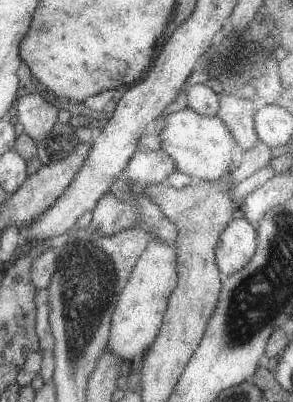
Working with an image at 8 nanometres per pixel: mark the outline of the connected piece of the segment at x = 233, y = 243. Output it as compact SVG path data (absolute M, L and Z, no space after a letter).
M238 214L226 224L216 244L214 258L220 272L220 280L224 282L230 274L242 270L254 252L256 252L256 228L252 228L252 224Z

